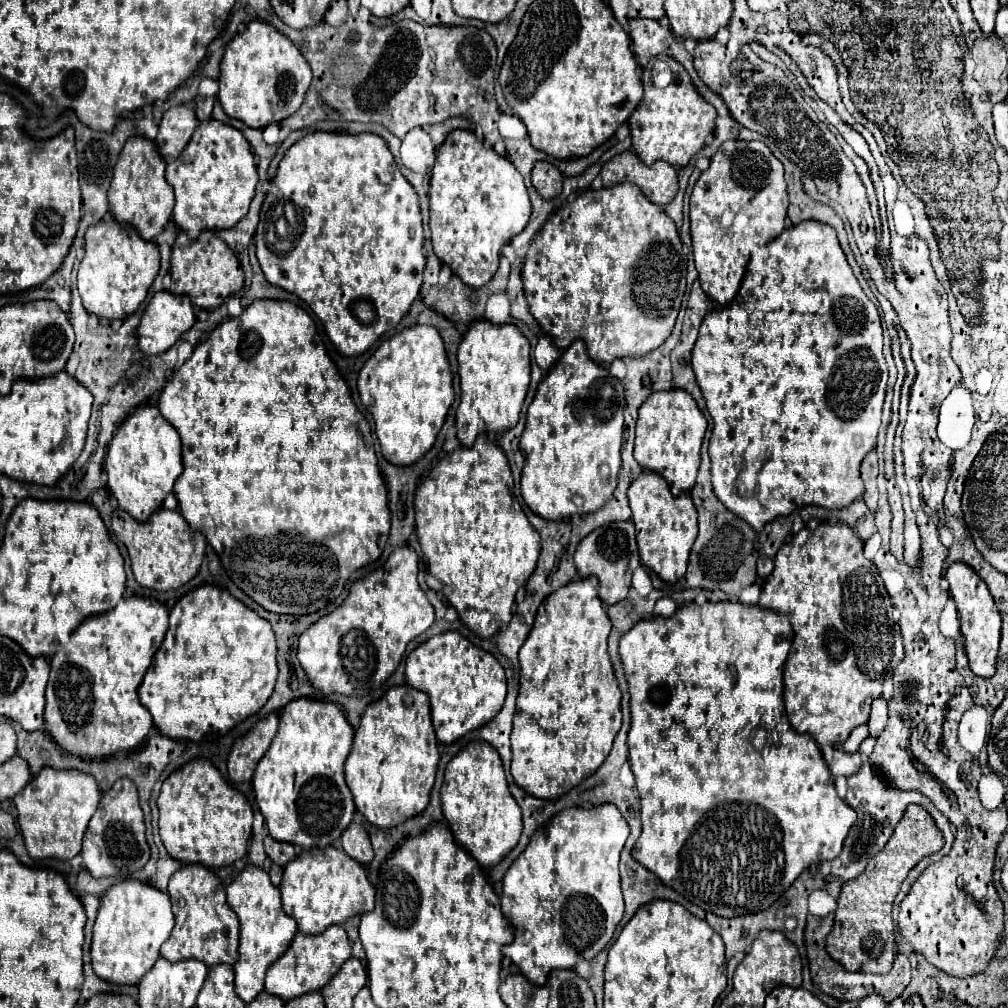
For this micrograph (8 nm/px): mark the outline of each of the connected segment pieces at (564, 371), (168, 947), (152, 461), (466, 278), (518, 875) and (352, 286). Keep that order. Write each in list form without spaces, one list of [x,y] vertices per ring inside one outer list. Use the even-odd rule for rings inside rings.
[[[582,340],[572,342],[538,384],[534,402],[528,408],[526,428],[520,438],[520,450],[526,458],[522,468],[522,498],[528,508],[546,520],[568,516],[584,516],[600,510],[610,498],[620,472],[620,446],[624,434],[624,386],[614,378],[606,366],[596,364]]]
[[[188,864],[170,878],[168,894],[172,900],[176,926],[170,938],[162,944],[160,954],[170,962],[196,958],[196,960],[202,960],[206,966],[234,964],[238,958],[240,922],[224,898],[222,880],[216,878],[202,864]]]
[[[138,406],[114,434],[104,458],[108,488],[118,500],[118,508],[126,510],[138,522],[146,522],[152,512],[162,508],[164,498],[182,472],[182,446],[176,428],[158,412],[156,406]]]
[[[452,130],[440,150],[436,152],[436,164],[430,176],[430,232],[434,254],[452,268],[454,274],[468,286],[480,288],[484,286],[492,274],[498,270],[500,248],[510,242],[530,218],[530,200],[524,180],[516,166],[506,158],[486,148],[482,140],[478,140],[468,130]]]
[[[600,804],[592,810],[566,808],[534,832],[526,850],[508,868],[508,874],[502,880],[502,912],[514,924],[516,934],[512,944],[502,946],[502,952],[530,982],[536,982],[536,986],[542,986],[542,980],[546,980],[552,970],[574,968],[580,960],[596,958],[596,954],[612,940],[616,924],[624,914],[618,860],[626,838],[628,822],[616,806]]]
[[[310,132],[304,138],[300,138],[294,146],[290,146],[286,150],[286,154],[282,156],[276,176],[270,182],[270,192],[264,198],[262,204],[262,212],[260,212],[260,224],[256,228],[254,234],[254,244],[256,244],[256,256],[258,262],[262,266],[262,272],[266,276],[266,280],[274,286],[280,286],[296,296],[300,296],[310,308],[312,312],[322,320],[328,338],[334,342],[334,346],[344,354],[344,356],[358,356],[362,352],[366,352],[386,330],[392,330],[402,316],[408,312],[410,304],[414,302],[414,298],[420,292],[422,286],[422,272],[424,272],[424,252],[422,252],[422,244],[424,244],[424,232],[422,232],[422,218],[420,218],[420,206],[418,206],[418,194],[412,188],[412,184],[400,174],[398,164],[394,162],[392,152],[388,150],[388,144],[384,138],[380,138],[378,134],[370,134],[370,132],[362,132],[362,134],[338,134],[338,132]],[[286,204],[296,204],[296,232],[290,230],[288,238],[280,238],[276,234],[276,220],[284,214],[284,206]]]

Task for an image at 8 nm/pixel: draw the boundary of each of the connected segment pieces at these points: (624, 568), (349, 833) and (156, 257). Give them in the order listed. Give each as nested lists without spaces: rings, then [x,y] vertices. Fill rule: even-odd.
[[[626,520],[626,522],[612,522],[612,524],[596,528],[578,544],[576,554],[574,554],[574,562],[576,562],[578,574],[582,578],[598,576],[598,580],[600,580],[598,594],[600,594],[602,602],[610,604],[610,602],[624,600],[628,594],[628,588],[630,588],[632,572],[640,566],[634,524],[630,520]],[[632,556],[634,556],[634,562],[632,562]]]
[[[352,822],[344,830],[344,834],[342,834],[342,846],[344,846],[344,852],[348,856],[352,856],[354,860],[358,860],[360,864],[368,864],[374,858],[370,836],[368,836],[366,828],[362,824],[358,824],[358,822]]]
[[[106,218],[86,230],[84,258],[78,266],[78,292],[84,308],[98,318],[124,318],[142,304],[152,280],[160,270],[160,250],[154,242],[144,242],[132,224]]]

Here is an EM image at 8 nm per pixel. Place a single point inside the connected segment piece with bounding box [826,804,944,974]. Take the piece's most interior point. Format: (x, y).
(862, 939)

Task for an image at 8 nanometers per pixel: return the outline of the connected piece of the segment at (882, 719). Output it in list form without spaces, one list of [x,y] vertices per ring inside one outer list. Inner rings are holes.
[[[880,696],[872,702],[872,712],[870,712],[870,720],[868,720],[868,726],[870,726],[870,736],[878,736],[884,726],[888,722],[888,710],[886,710],[886,700]]]

